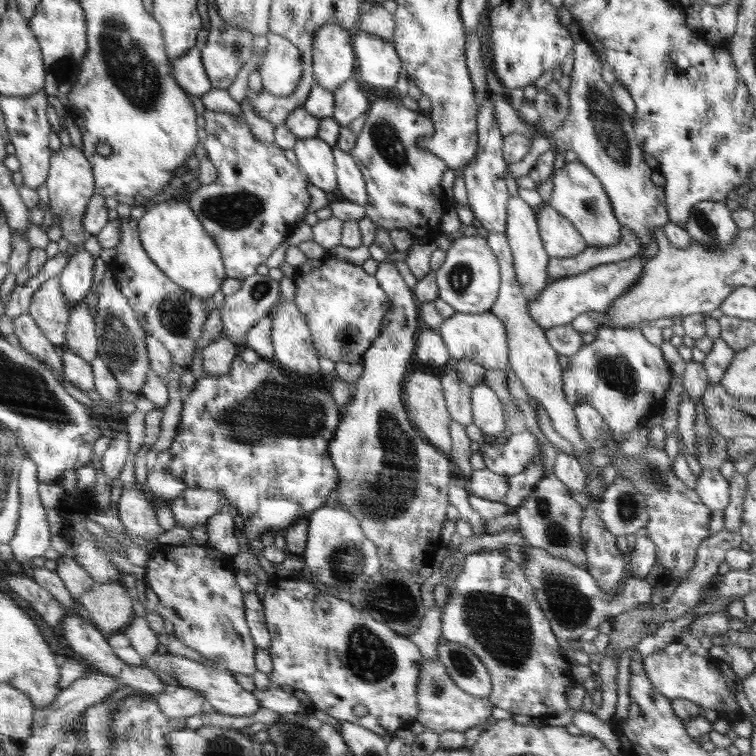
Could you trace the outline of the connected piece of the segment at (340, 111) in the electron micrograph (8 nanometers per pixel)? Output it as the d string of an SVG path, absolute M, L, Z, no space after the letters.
M357 75L350 77L341 84L333 93L335 98L332 118L340 126L348 126L350 122L365 114L368 110L368 98L358 84Z

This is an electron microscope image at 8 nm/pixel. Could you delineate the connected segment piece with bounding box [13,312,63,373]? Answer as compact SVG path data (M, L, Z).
M30 313L17 316L14 320L14 334L19 338L22 347L27 348L32 356L44 360L55 372L62 373L61 347L53 345L46 338L45 332L36 324Z

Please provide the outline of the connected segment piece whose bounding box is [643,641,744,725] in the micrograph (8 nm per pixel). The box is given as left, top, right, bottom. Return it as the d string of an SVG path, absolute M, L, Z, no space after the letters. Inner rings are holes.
M676 641L658 652L647 655L643 658L643 663L647 679L653 688L666 698L691 700L704 709L716 711L718 718L727 720L731 725L734 721L744 718L733 688L719 671L720 661L717 659L692 653L681 642Z

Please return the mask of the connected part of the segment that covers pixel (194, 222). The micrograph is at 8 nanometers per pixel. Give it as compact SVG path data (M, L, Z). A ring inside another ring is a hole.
M167 201L153 204L139 219L139 236L148 256L179 287L202 300L212 297L227 277L220 249L205 230L189 202Z

